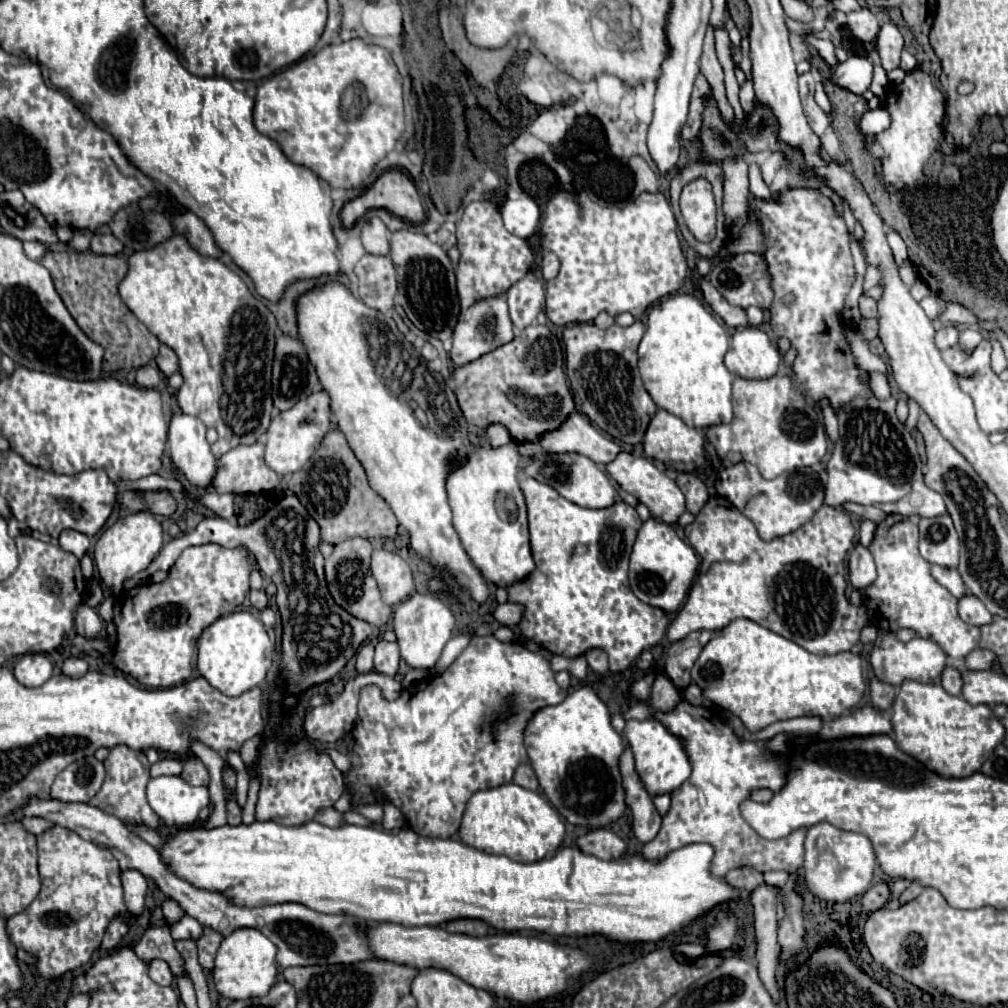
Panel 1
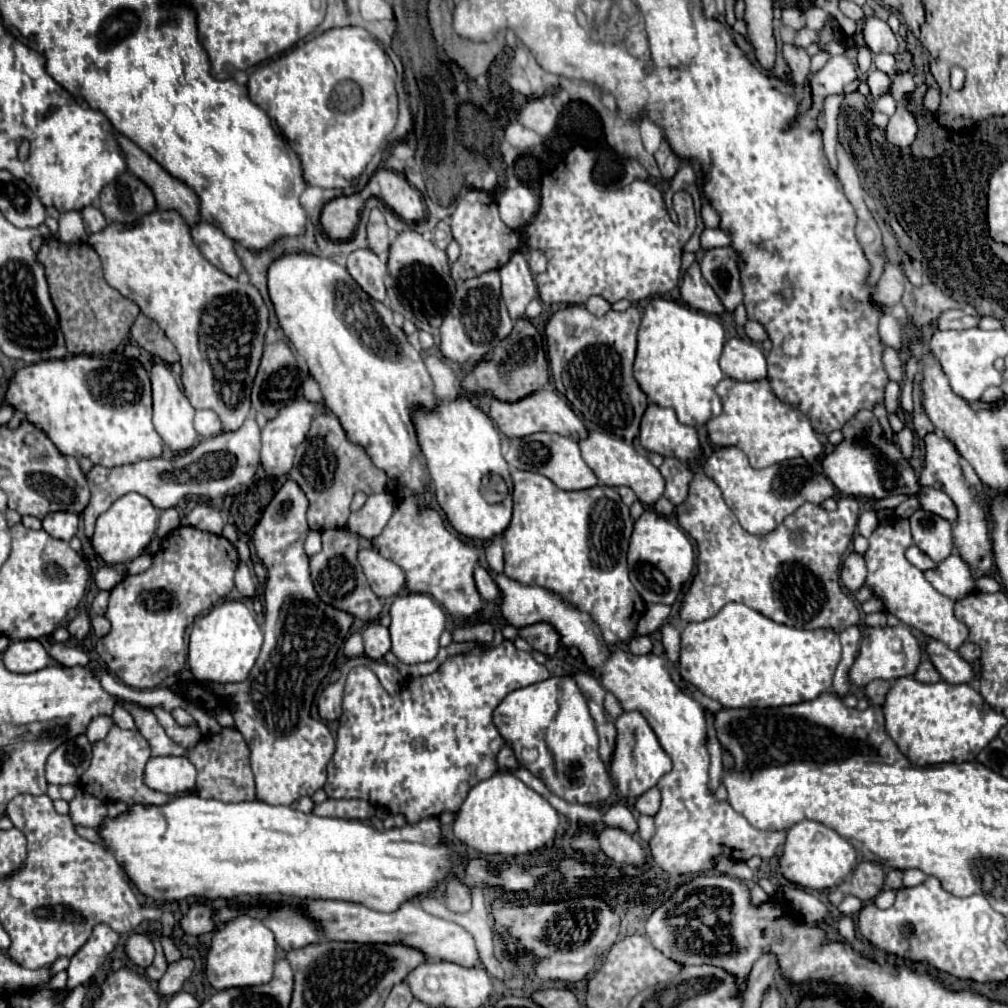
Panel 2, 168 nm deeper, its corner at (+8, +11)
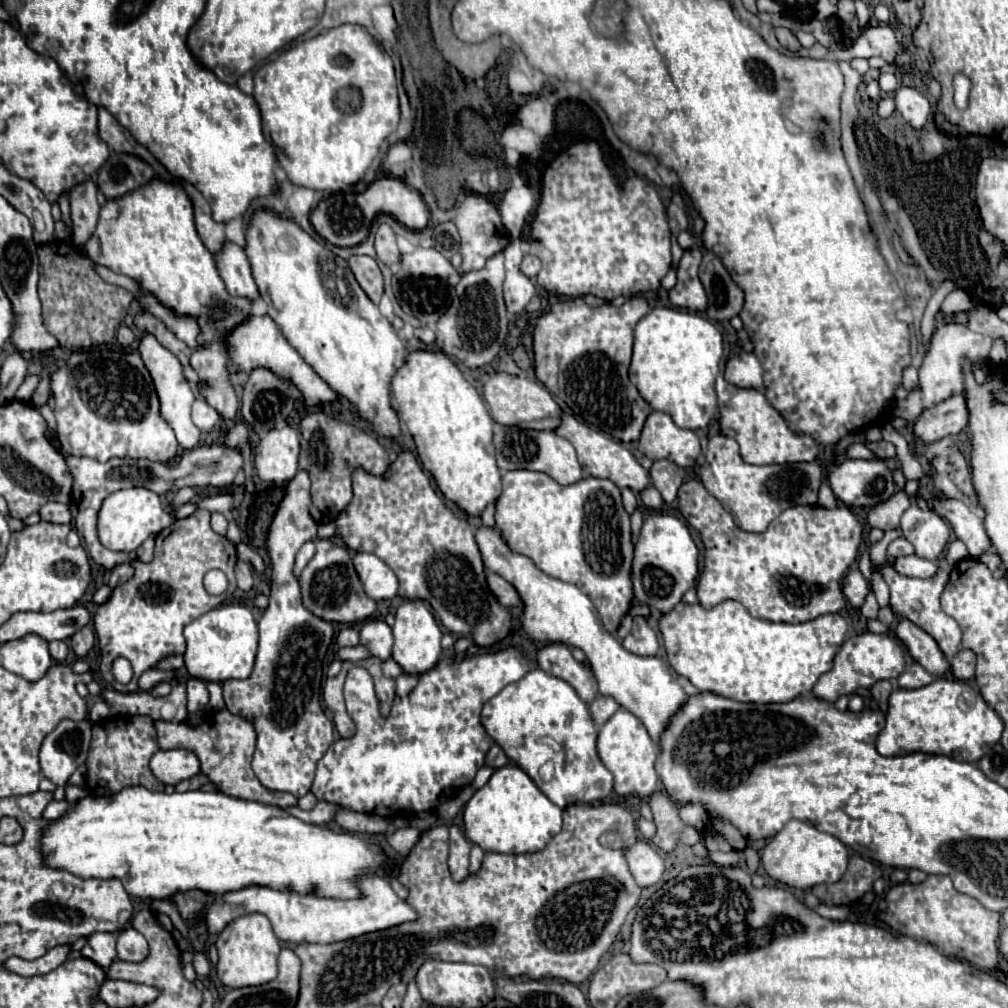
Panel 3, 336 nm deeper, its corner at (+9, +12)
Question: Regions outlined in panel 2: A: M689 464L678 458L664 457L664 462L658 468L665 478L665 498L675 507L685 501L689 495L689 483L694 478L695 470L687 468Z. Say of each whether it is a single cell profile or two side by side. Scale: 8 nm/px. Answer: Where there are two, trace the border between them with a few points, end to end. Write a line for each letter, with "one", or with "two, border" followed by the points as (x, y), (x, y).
A: one

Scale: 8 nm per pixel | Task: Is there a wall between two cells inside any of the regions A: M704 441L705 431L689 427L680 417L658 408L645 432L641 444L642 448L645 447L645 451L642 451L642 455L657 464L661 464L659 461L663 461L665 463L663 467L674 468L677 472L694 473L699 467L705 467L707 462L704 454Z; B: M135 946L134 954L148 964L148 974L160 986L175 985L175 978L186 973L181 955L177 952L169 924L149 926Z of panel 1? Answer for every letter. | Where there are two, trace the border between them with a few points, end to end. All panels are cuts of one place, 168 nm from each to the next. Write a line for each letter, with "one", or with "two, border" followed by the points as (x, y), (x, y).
A: one
B: two, border (148, 964), (154, 958), (160, 958), (168, 965), (175, 976)

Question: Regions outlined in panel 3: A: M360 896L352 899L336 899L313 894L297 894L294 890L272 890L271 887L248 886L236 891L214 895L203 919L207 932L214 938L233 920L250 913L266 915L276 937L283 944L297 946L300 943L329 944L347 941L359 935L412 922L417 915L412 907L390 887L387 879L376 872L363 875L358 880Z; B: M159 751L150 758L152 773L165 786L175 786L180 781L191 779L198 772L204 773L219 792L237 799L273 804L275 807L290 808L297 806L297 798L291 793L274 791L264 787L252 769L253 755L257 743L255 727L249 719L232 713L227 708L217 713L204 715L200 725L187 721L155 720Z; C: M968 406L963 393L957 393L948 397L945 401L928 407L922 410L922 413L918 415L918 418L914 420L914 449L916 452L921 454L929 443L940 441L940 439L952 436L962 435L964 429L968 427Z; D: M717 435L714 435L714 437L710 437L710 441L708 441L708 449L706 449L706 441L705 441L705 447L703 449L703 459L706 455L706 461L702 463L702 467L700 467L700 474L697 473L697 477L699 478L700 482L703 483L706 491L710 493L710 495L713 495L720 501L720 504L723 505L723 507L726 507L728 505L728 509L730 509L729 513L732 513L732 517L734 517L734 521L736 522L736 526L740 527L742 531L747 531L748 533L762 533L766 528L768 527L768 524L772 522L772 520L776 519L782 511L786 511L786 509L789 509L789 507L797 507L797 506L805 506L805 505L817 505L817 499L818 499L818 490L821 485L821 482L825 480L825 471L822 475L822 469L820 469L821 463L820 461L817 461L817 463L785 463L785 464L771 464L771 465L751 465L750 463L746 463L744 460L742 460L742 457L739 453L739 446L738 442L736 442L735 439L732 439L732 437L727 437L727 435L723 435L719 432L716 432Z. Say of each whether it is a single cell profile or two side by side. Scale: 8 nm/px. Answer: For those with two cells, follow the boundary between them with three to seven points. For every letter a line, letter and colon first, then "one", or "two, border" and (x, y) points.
A: one
B: two, border (160, 749), (188, 748), (197, 757), (201, 771)
C: one
D: one

